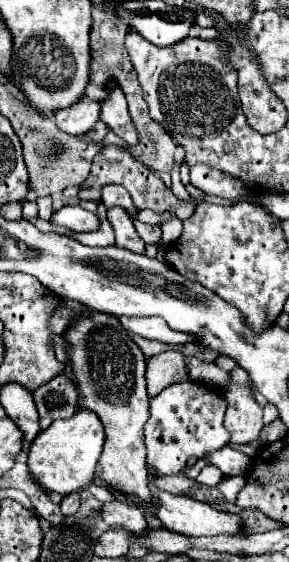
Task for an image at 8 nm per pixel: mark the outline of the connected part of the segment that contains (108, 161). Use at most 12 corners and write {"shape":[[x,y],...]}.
{"shape":[[120,144],[94,156],[80,198],[100,202],[100,188],[122,184],[138,210],[172,210],[186,220],[196,198],[176,198]]}

